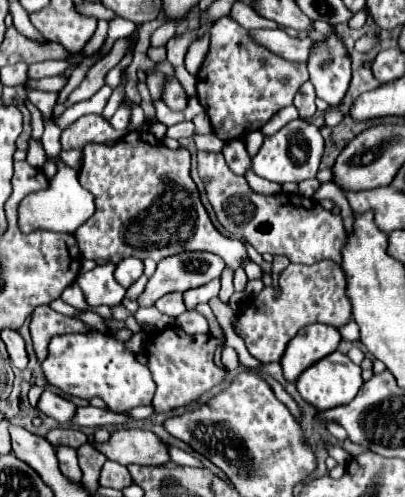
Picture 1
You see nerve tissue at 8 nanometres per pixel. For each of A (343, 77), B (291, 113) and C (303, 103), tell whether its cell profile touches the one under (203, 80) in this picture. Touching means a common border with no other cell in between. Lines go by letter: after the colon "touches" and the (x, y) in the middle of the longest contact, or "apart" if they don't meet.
A: touches (307, 70)
B: touches (274, 114)
C: touches (297, 90)

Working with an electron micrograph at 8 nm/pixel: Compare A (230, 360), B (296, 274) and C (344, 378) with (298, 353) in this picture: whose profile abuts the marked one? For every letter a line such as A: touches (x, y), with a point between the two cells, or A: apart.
A: apart
B: touches (301, 329)
C: touches (315, 362)

